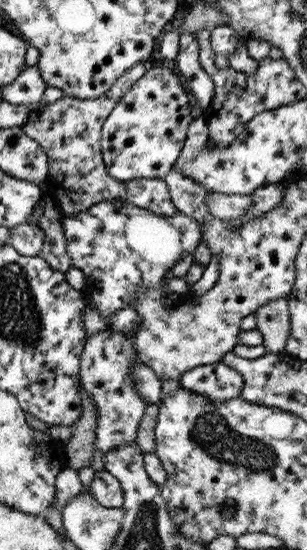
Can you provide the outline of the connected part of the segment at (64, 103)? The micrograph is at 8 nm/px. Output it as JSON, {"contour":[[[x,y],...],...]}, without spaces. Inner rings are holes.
{"contour":[[[137,63],[114,80],[112,86],[99,97],[81,100],[64,95],[56,102],[37,104],[31,107],[29,119],[22,125],[25,137],[31,138],[43,150],[47,162],[47,176],[40,186],[42,196],[49,197],[58,208],[60,219],[83,212],[97,202],[121,200],[131,202],[138,208],[159,217],[176,214],[166,184],[162,179],[133,178],[127,182],[117,182],[107,174],[100,154],[100,130],[103,122],[123,94],[146,71],[146,63]]]}

